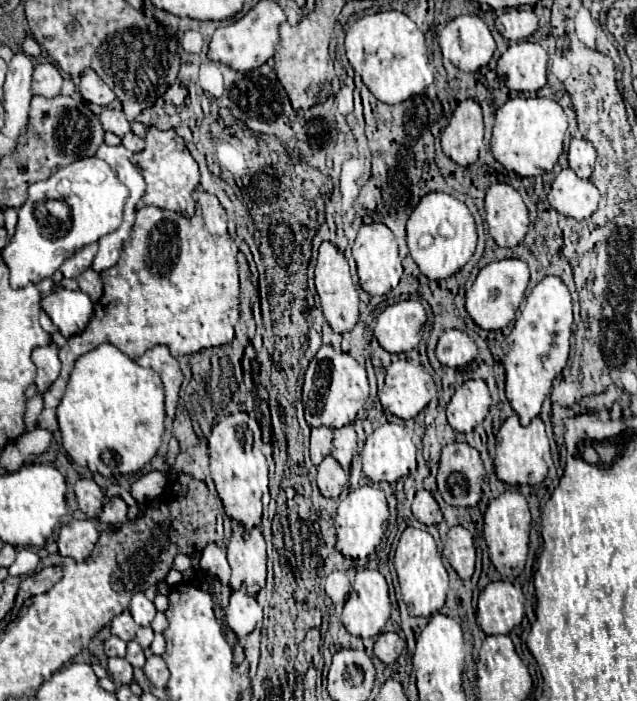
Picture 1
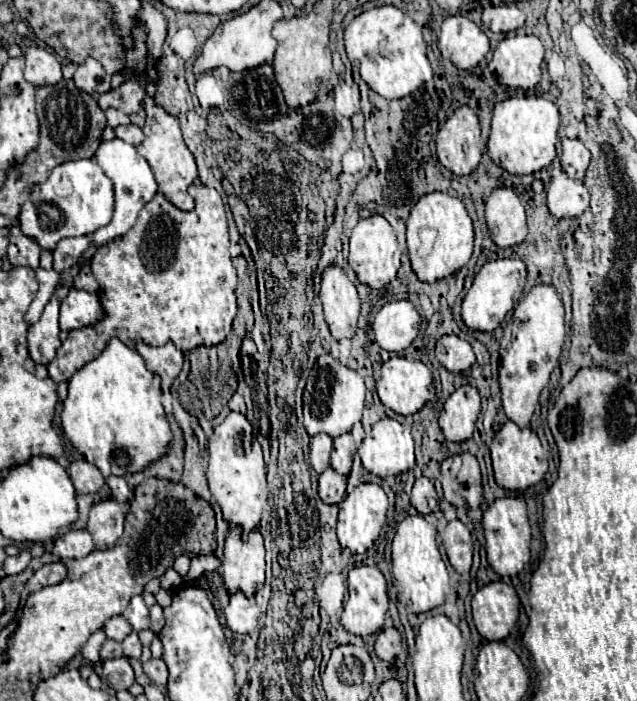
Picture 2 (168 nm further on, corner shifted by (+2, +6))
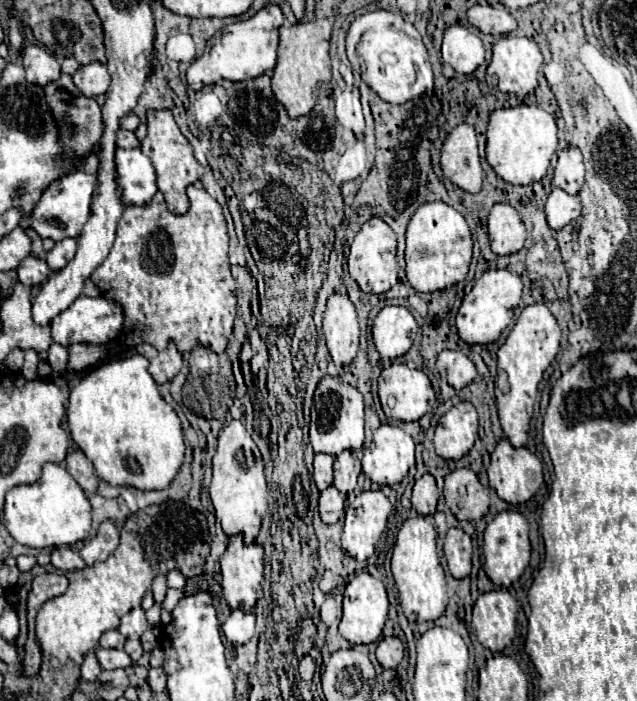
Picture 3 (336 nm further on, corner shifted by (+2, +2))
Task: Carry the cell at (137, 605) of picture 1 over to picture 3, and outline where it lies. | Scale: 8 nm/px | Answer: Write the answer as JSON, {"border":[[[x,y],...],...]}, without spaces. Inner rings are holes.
{"border":[[[134,608],[134,610],[126,612],[122,616],[122,620],[120,620],[118,630],[126,638],[140,638],[148,630],[148,620],[146,620],[144,610],[142,608]]]}

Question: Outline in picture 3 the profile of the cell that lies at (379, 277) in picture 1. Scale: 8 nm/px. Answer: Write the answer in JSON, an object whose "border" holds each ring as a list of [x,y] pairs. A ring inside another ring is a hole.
{"border":[[[370,218],[360,232],[356,234],[352,246],[350,246],[350,258],[348,258],[348,270],[350,276],[358,282],[362,292],[388,292],[396,282],[396,270],[398,270],[398,262],[396,262],[396,234],[394,230],[380,218]]]}

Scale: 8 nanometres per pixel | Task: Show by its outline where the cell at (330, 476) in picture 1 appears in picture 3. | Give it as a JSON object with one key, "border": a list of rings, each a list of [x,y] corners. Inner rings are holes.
{"border":[[[328,486],[326,490],[320,492],[320,518],[326,524],[334,524],[344,516],[344,496],[340,490],[336,490],[334,486]]]}

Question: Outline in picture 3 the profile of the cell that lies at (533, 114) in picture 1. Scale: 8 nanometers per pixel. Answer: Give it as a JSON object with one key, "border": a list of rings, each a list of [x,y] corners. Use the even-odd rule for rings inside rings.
{"border":[[[516,106],[508,110],[494,110],[488,124],[486,158],[494,172],[510,184],[532,184],[542,180],[548,172],[550,158],[558,148],[556,120],[550,112],[538,106]]]}

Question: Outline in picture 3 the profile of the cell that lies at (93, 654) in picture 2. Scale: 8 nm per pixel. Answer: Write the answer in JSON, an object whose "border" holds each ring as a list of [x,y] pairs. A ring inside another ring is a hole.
{"border":[[[90,650],[86,656],[84,656],[84,664],[82,664],[82,678],[84,680],[94,680],[98,674],[100,674],[100,664],[98,664],[98,658],[96,658],[96,652]]]}

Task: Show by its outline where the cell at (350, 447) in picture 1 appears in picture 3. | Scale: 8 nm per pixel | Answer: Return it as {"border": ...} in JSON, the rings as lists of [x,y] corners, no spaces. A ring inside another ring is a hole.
{"border":[[[344,450],[342,454],[336,456],[334,460],[334,486],[342,492],[348,494],[356,486],[356,468],[354,468],[354,456],[350,450]]]}

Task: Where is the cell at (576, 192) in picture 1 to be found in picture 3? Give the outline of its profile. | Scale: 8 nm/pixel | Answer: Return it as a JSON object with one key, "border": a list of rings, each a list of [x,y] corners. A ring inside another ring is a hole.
{"border":[[[552,188],[546,200],[546,218],[552,230],[560,230],[572,220],[576,220],[582,212],[582,204],[578,196],[564,192],[562,188]]]}

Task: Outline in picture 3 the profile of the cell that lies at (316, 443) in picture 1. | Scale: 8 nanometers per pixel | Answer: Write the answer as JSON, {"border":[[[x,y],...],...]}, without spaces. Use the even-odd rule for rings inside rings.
{"border":[[[316,454],[314,456],[314,482],[320,490],[328,488],[332,484],[332,462],[334,458],[330,454]]]}

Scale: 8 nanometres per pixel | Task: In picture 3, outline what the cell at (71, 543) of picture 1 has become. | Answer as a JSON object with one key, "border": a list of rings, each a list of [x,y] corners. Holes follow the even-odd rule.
{"border":[[[58,546],[52,552],[52,566],[58,570],[76,570],[76,568],[84,568],[86,562],[74,548]]]}

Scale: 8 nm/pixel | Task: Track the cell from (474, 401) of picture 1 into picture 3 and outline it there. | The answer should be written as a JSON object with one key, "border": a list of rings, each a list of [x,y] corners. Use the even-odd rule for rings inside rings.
{"border":[[[458,402],[440,418],[434,434],[434,446],[442,458],[460,460],[474,446],[476,436],[478,436],[476,408],[470,402]]]}

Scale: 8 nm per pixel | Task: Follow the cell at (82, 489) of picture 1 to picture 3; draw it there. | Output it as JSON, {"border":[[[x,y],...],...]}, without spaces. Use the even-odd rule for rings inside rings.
{"border":[[[74,450],[66,456],[66,470],[70,472],[70,476],[78,482],[78,486],[86,492],[86,494],[94,494],[98,490],[98,476],[94,472],[92,462],[84,456],[84,452]]]}

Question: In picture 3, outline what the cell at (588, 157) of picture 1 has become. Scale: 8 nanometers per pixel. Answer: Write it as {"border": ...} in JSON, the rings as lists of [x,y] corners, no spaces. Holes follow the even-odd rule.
{"border":[[[564,148],[558,154],[558,164],[554,168],[554,186],[566,190],[568,194],[578,194],[584,184],[584,162],[578,148]]]}

